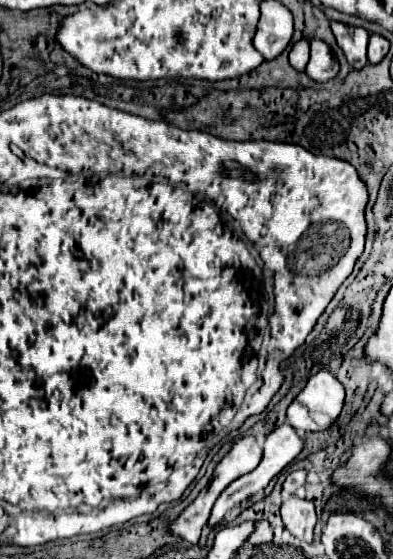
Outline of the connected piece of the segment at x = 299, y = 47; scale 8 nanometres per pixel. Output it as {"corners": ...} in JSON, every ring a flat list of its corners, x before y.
{"corners":[[299,40,299,42,293,46,291,54,289,54,289,64,291,64,295,70,303,72,305,66,307,66,307,62,309,62,309,42,307,42,307,40]]}

